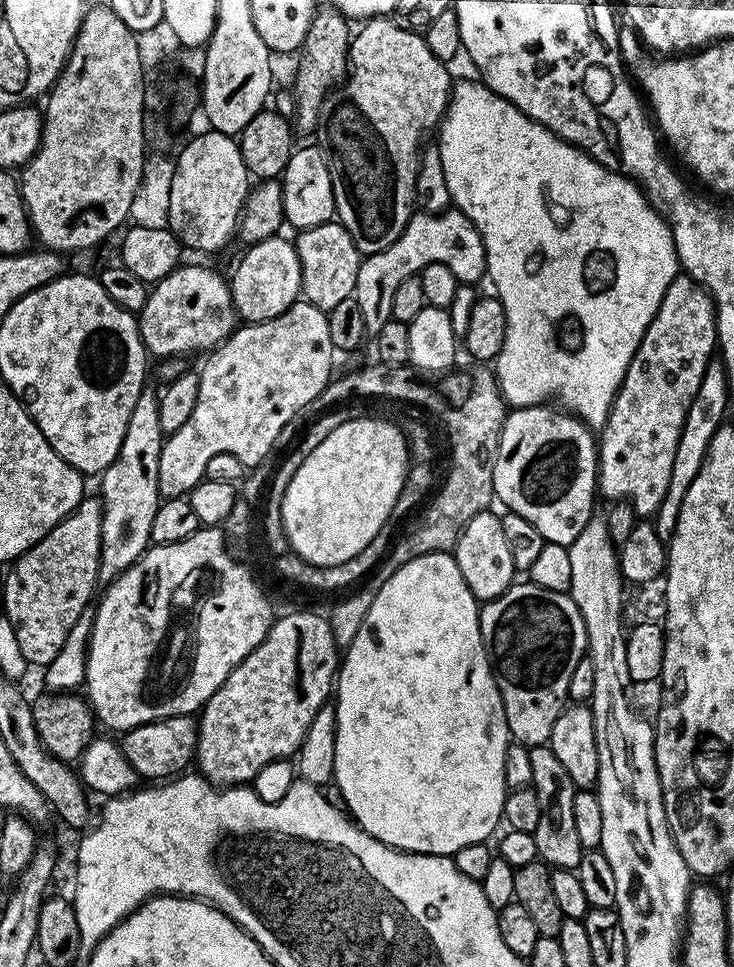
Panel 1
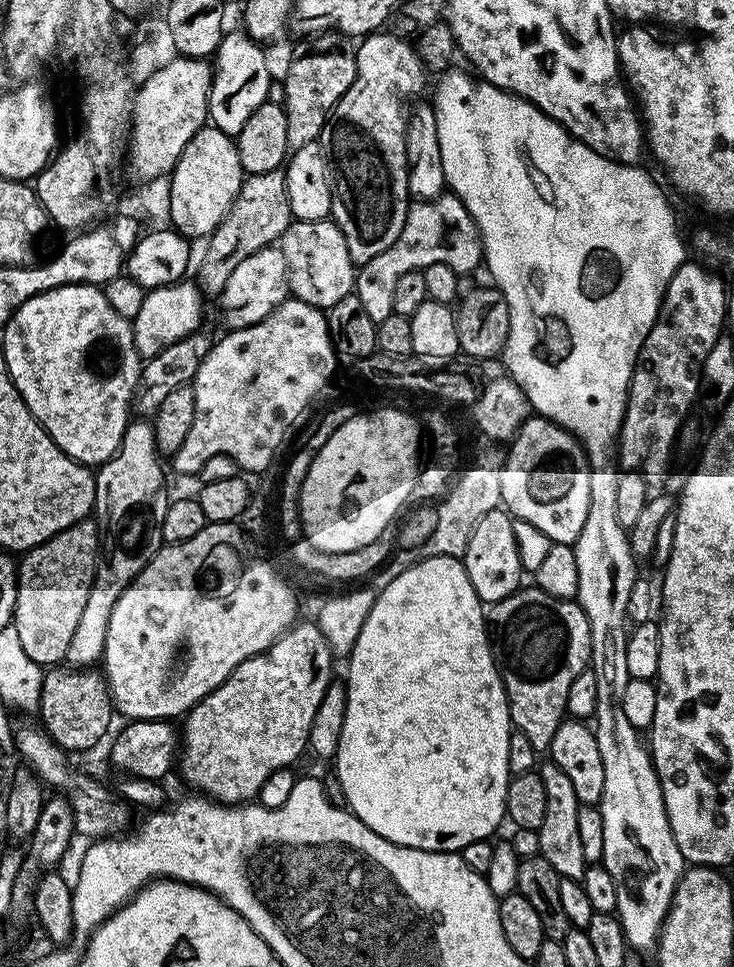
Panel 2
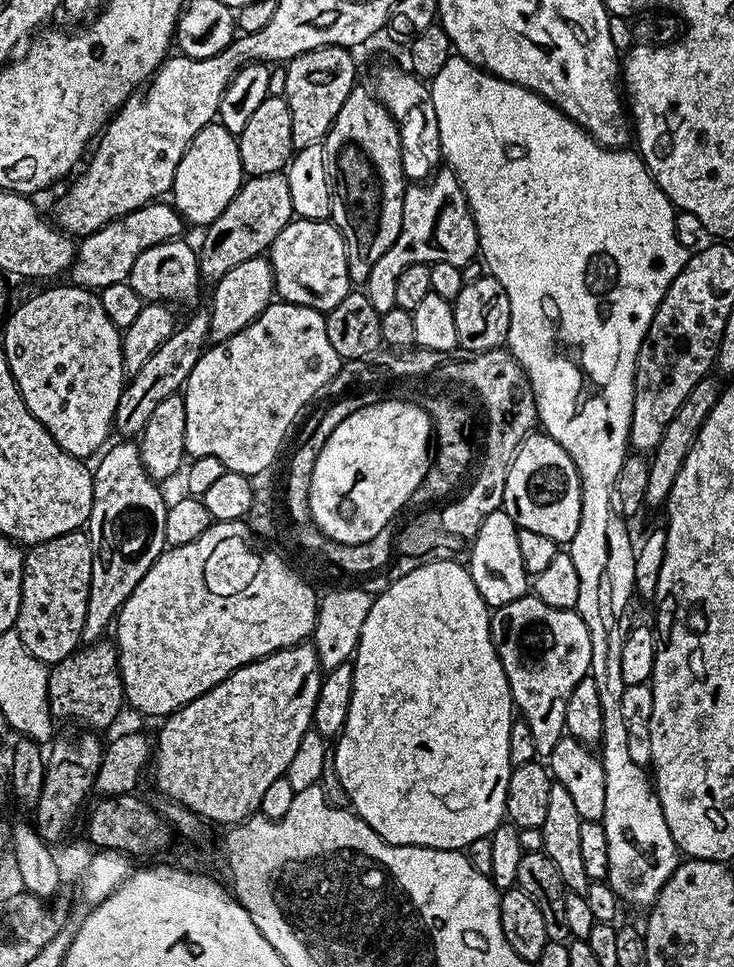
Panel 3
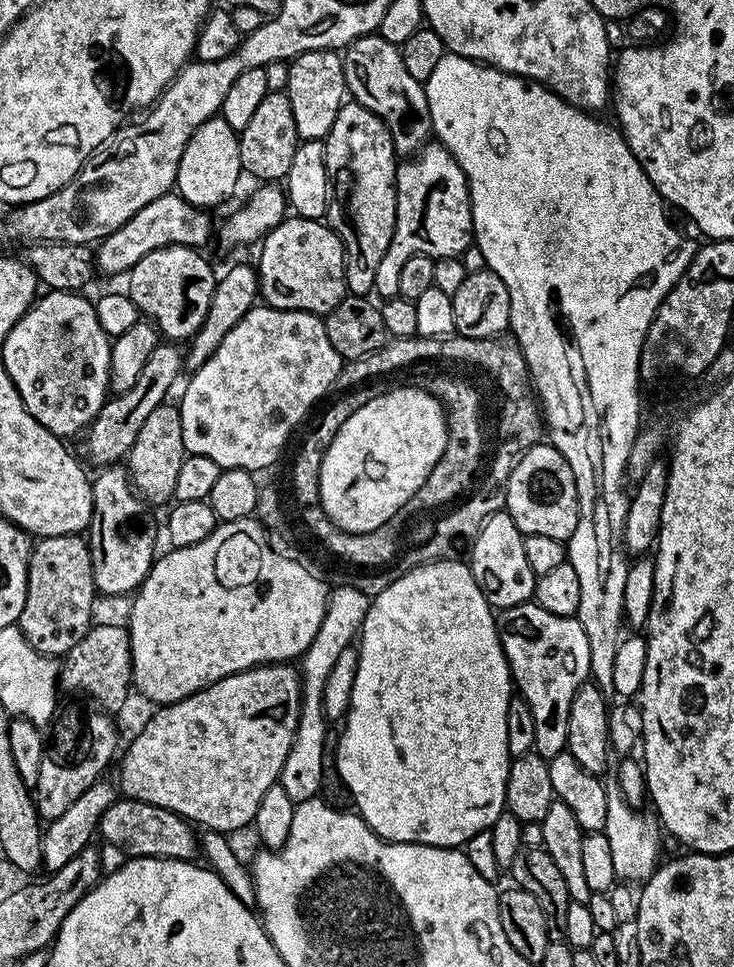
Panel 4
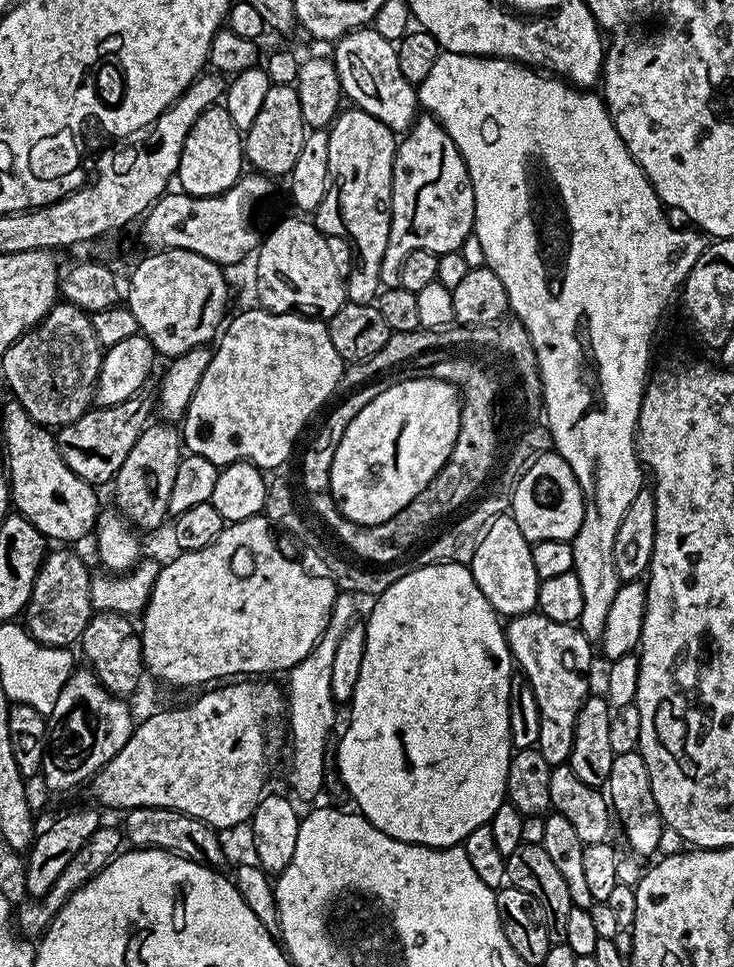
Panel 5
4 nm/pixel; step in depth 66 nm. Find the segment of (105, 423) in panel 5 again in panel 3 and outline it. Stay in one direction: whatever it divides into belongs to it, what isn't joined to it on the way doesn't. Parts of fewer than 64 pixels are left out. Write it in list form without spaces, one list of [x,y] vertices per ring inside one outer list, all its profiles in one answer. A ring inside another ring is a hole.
[[[202,306],[192,317],[188,324],[181,323],[176,331],[158,346],[158,350],[145,362],[142,370],[131,373],[127,381],[122,398],[118,402],[116,423],[114,425],[121,437],[136,438],[143,432],[146,422],[150,422],[150,414],[158,407],[158,402],[167,396],[175,396],[183,389],[184,381],[190,378],[190,370],[198,362],[204,349],[209,347],[208,331],[210,330],[210,307]]]

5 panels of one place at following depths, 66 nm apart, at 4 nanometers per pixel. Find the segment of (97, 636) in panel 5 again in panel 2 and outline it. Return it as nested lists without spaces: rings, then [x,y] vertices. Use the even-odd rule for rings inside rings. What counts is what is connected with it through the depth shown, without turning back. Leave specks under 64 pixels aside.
[[[52,666],[44,672],[38,709],[39,723],[48,737],[69,754],[77,754],[97,742],[114,713],[108,682],[96,670]]]

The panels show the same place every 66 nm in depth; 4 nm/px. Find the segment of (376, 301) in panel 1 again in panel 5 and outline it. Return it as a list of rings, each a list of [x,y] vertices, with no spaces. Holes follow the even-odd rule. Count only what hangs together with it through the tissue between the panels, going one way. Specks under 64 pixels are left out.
[[[427,114],[417,115],[411,128],[403,133],[402,139],[396,145],[396,157],[394,158],[394,166],[392,167],[392,221],[390,222],[390,238],[386,242],[386,254],[380,263],[381,285],[386,288],[400,287],[400,267],[406,258],[406,254],[410,254],[414,250],[430,250],[437,254],[461,251],[463,243],[466,242],[468,236],[473,235],[475,223],[476,207],[474,206],[474,186],[472,185],[472,179],[468,173],[466,162],[458,150],[458,146],[454,146],[450,134],[437,122],[436,119],[434,119],[433,116]]]

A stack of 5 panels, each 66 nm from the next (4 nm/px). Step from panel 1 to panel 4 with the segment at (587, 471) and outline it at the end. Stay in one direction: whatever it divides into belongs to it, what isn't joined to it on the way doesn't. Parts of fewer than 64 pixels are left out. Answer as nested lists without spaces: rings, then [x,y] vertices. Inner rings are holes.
[[[551,443],[536,444],[521,456],[507,485],[506,511],[510,518],[514,518],[520,532],[525,536],[542,534],[546,538],[558,538],[565,542],[572,537],[580,517],[580,499],[576,497],[574,474],[566,458],[562,458],[562,454]]]

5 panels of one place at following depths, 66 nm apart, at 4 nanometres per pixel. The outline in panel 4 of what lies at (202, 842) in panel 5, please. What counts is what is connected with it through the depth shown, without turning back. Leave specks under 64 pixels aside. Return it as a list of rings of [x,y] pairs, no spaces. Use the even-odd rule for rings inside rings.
[[[117,798],[102,814],[98,836],[118,851],[125,852],[123,855],[128,858],[145,856],[195,861],[201,855],[197,829],[189,821],[177,812],[141,800]]]

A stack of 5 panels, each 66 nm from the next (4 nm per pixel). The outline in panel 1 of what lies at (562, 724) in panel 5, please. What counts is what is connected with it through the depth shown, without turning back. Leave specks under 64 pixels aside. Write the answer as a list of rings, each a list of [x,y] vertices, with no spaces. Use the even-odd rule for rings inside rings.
[[[531,582],[520,583],[513,583],[501,596],[487,601],[480,608],[480,633],[488,659],[494,665],[496,685],[502,694],[508,735],[515,743],[525,744],[531,750],[547,745],[554,722],[558,722],[569,703],[570,678],[574,675],[574,666],[585,659],[588,635],[582,614],[568,592],[546,590]]]

